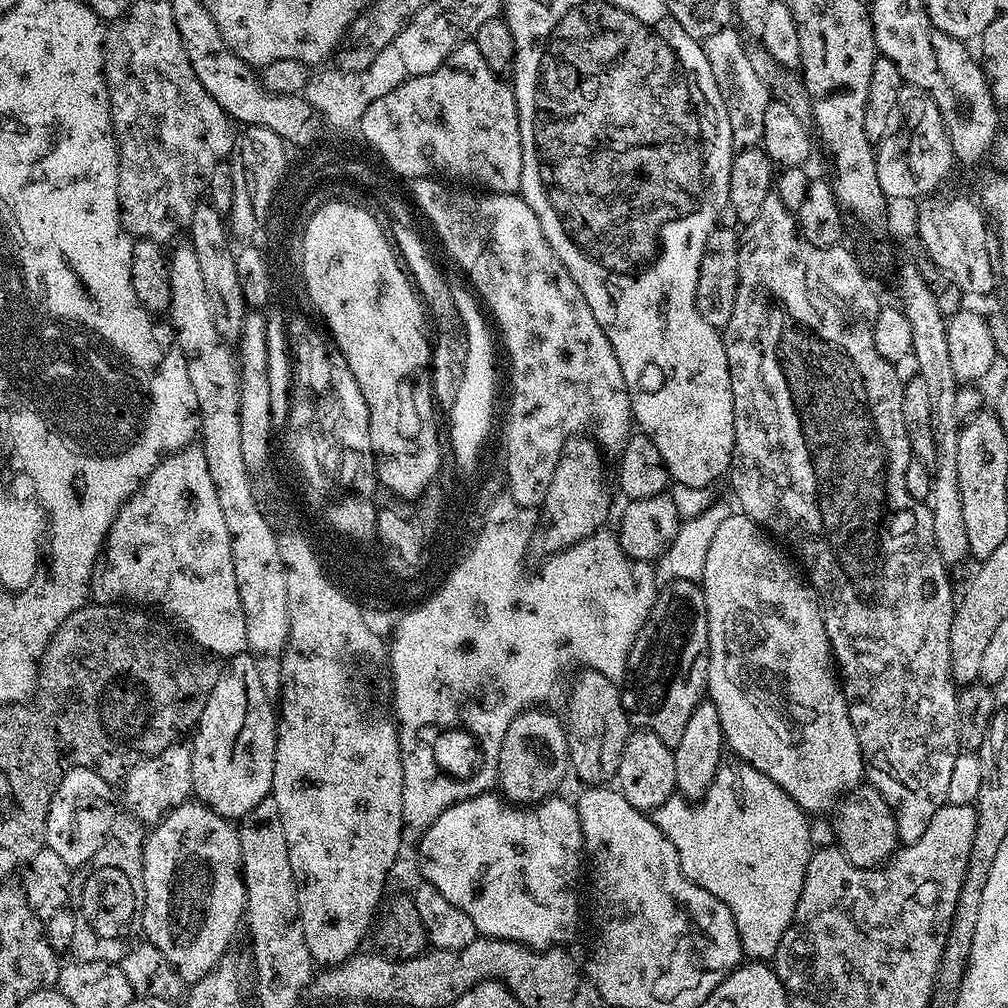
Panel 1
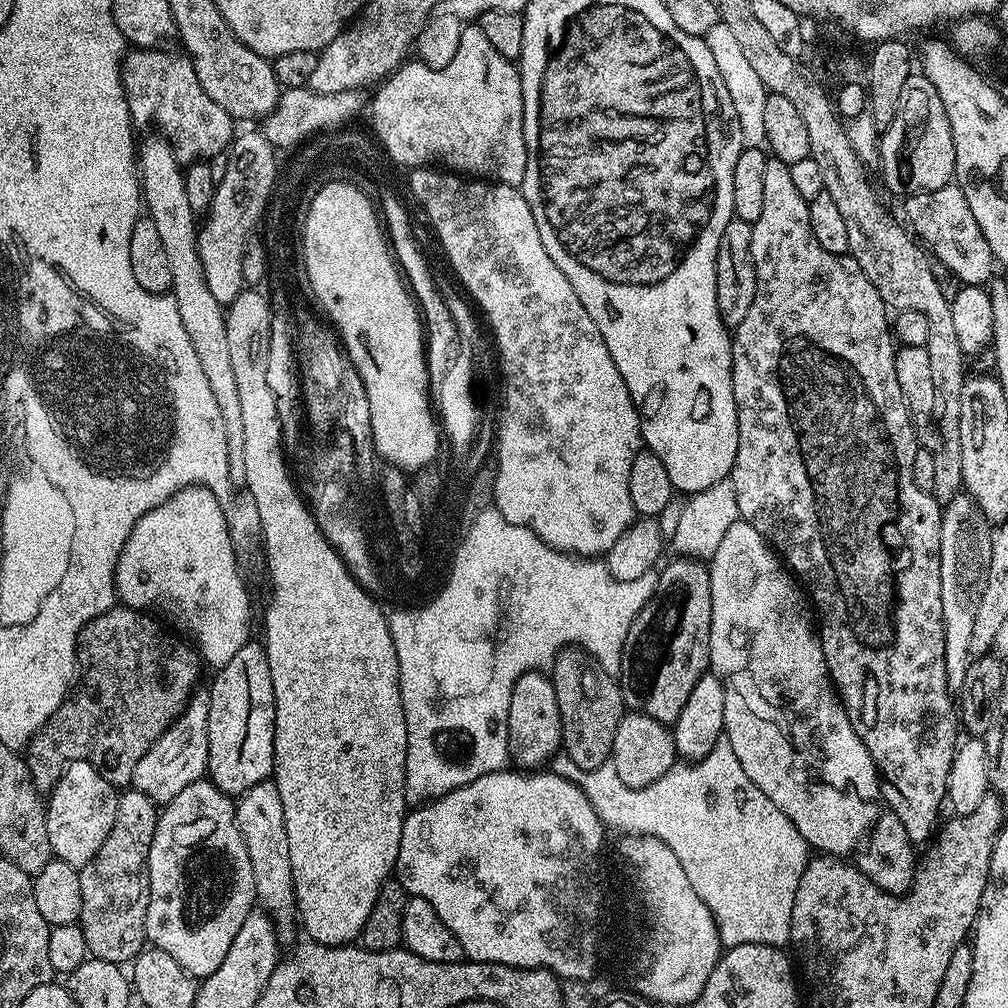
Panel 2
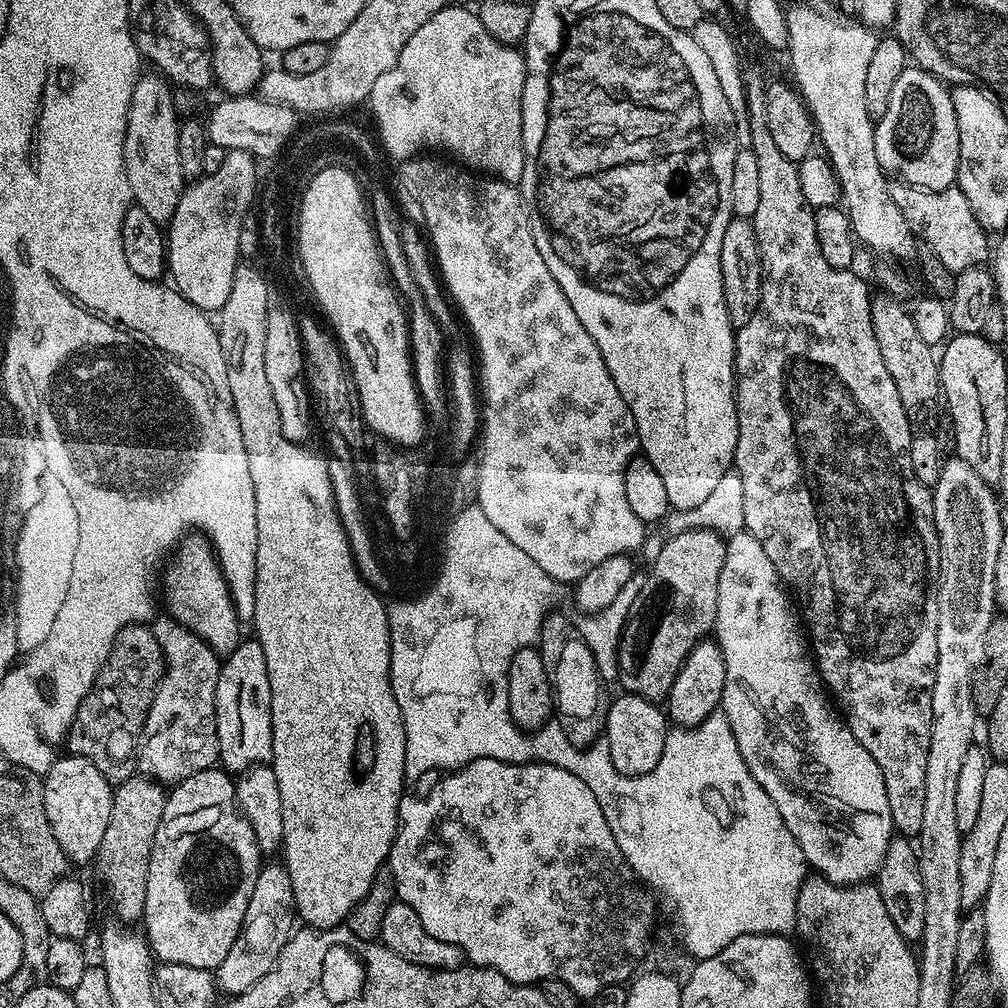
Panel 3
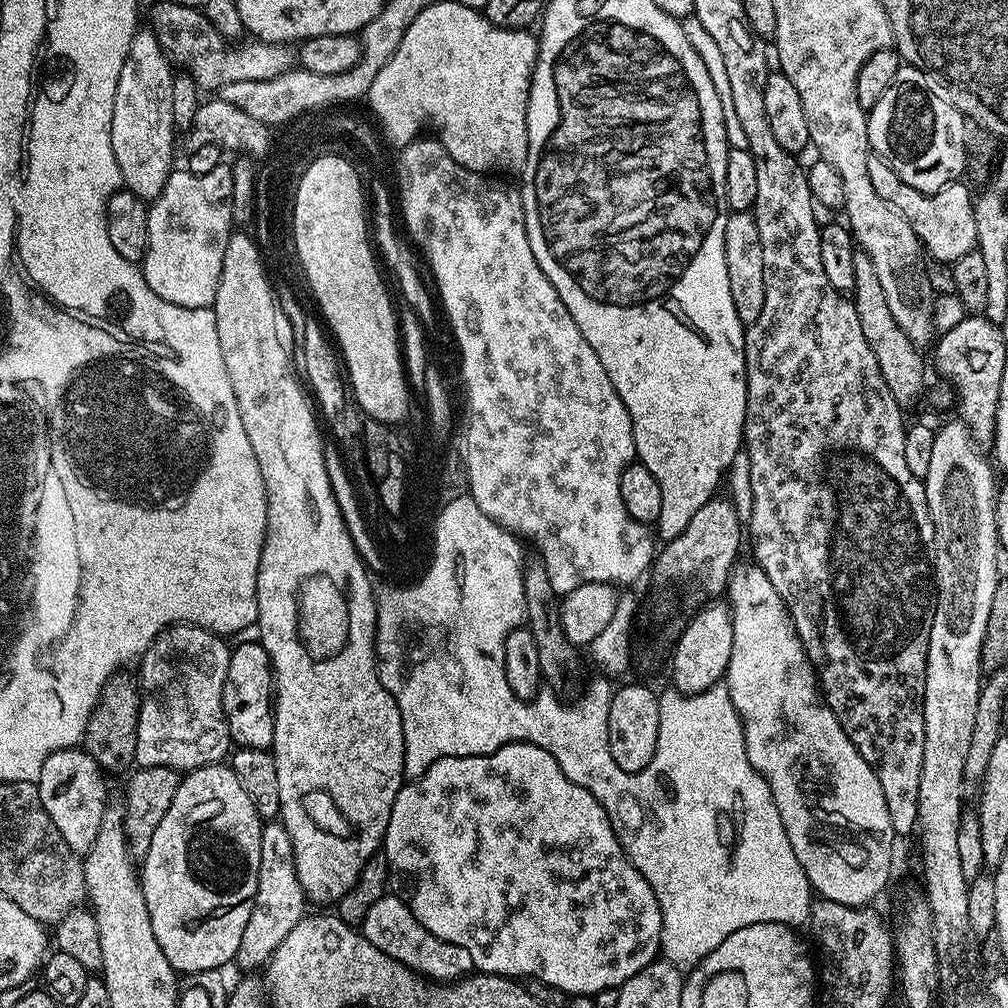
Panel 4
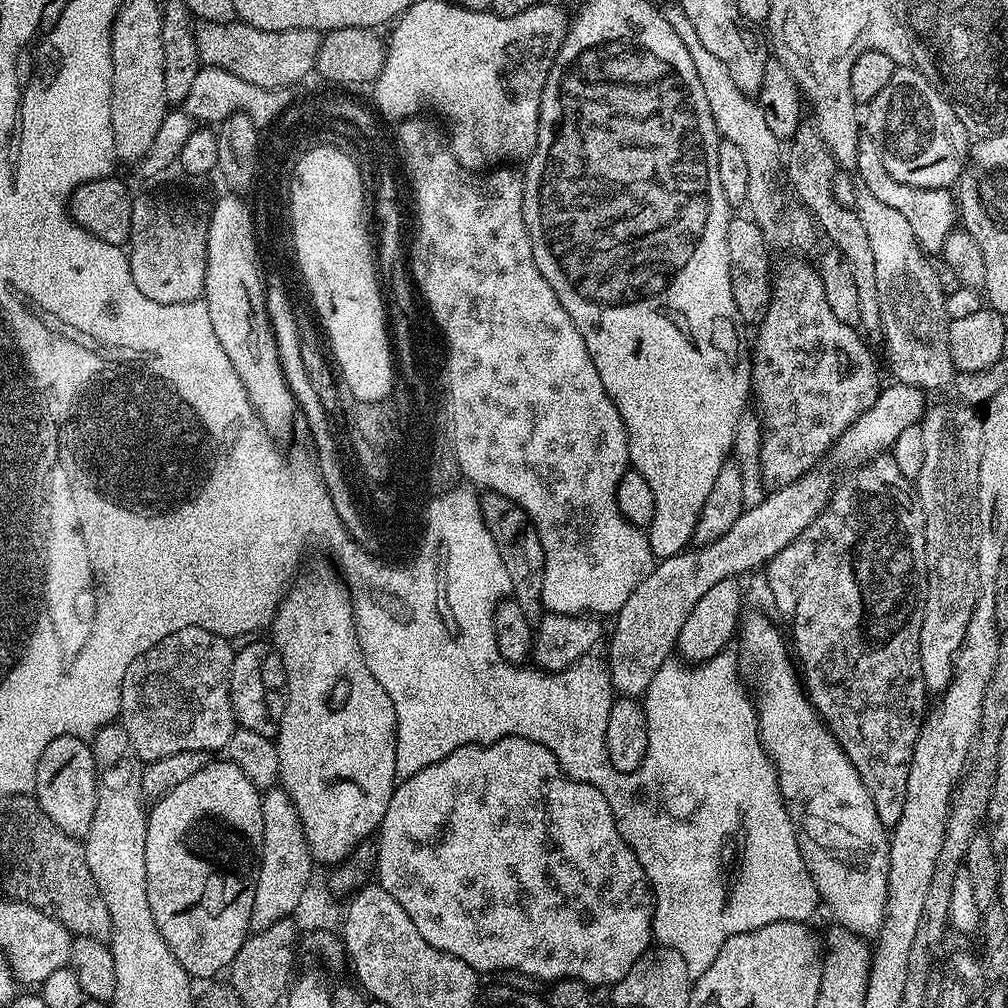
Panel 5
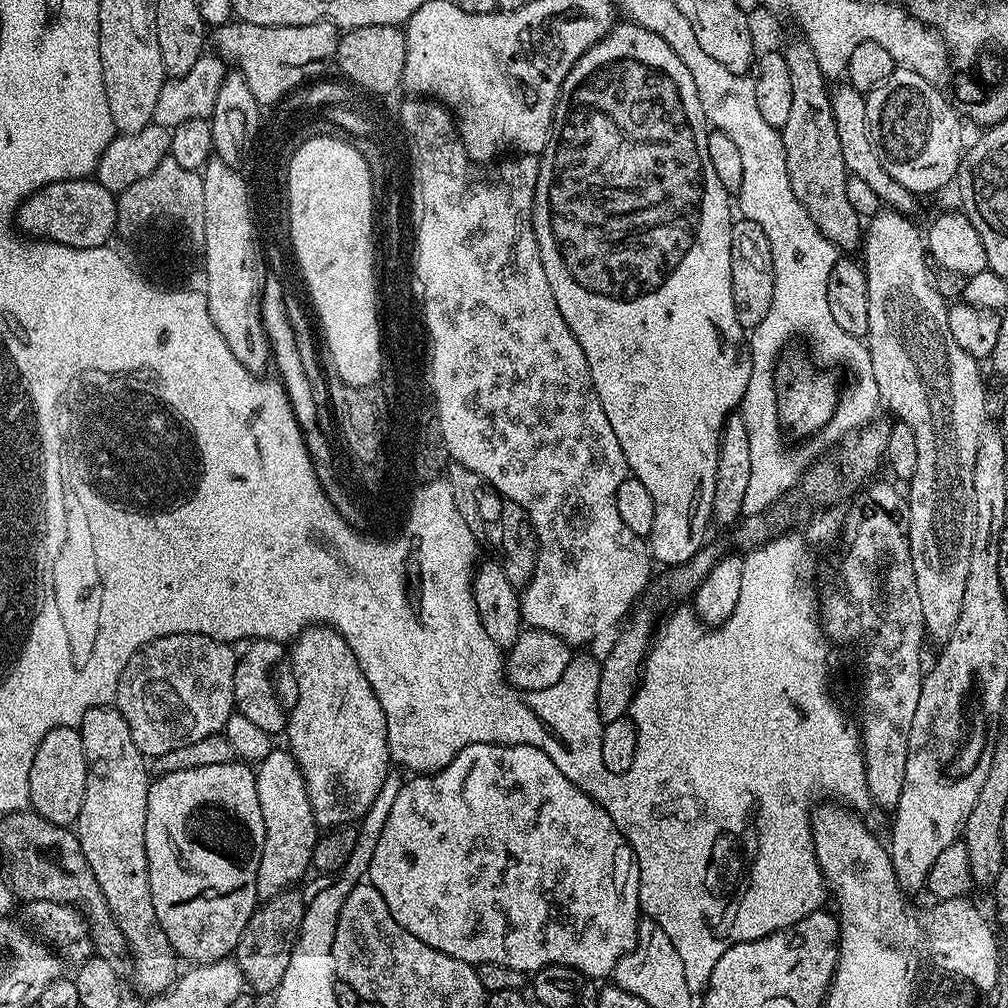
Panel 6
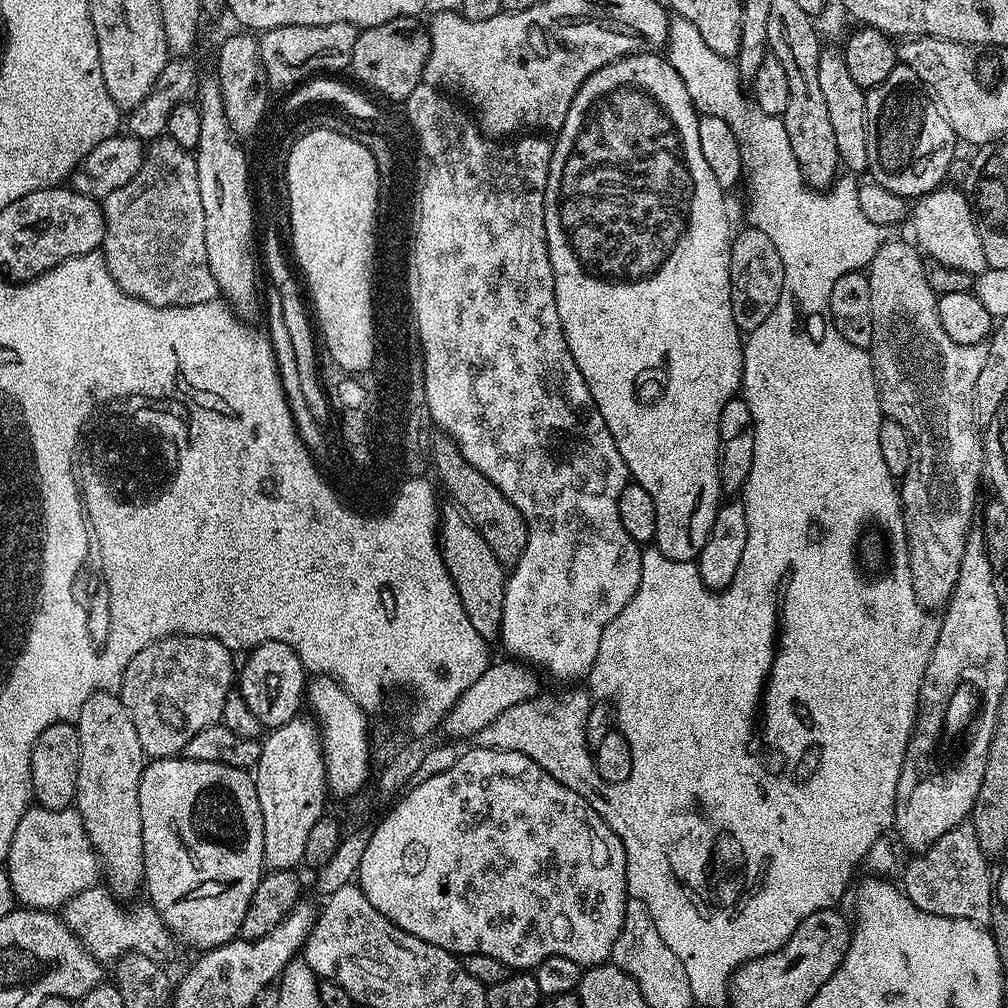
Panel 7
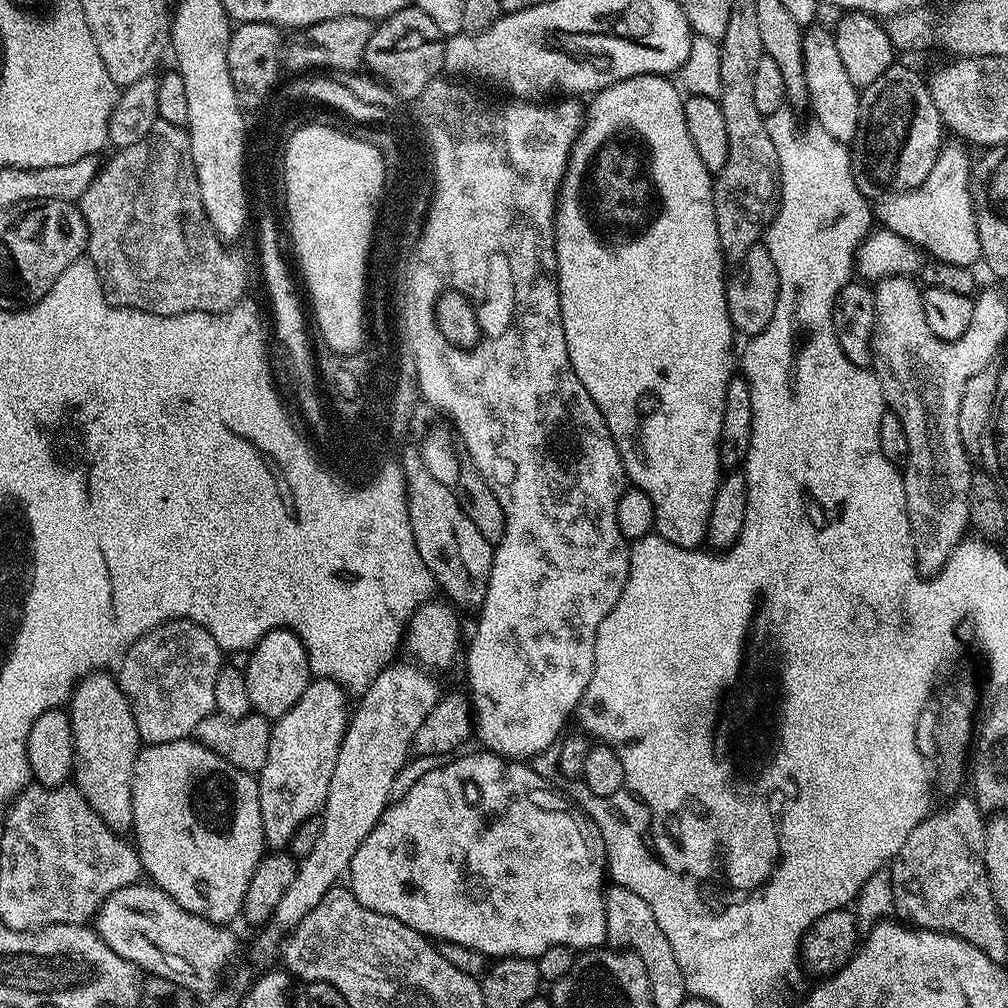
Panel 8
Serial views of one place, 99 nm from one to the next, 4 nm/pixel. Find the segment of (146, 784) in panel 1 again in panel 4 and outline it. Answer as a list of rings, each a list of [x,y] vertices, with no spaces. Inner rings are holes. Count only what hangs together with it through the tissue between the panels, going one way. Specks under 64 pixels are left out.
[[[173,624],[154,638],[139,661],[141,702],[135,759],[139,767],[162,766],[187,774],[207,764],[219,764],[229,755],[233,743],[222,694],[231,657],[232,648],[225,637],[196,624]]]

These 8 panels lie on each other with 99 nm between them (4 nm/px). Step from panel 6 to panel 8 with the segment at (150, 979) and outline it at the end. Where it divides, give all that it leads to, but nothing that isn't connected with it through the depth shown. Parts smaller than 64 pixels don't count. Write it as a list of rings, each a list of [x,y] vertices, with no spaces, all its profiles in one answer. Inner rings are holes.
[[[101,670],[81,676],[72,689],[70,715],[74,734],[75,787],[90,802],[90,806],[106,822],[111,832],[127,833],[134,822],[132,805],[132,771],[142,741],[130,702],[120,689],[120,681],[115,675]]]

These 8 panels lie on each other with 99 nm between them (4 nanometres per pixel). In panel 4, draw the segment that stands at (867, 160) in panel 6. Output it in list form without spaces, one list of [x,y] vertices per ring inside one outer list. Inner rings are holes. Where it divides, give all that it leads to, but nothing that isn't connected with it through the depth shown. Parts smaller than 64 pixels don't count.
[[[869,155],[868,165],[870,183],[874,190],[878,190],[880,197],[890,202],[890,206],[894,206],[894,210],[898,210],[898,214],[902,214],[906,222],[910,222],[914,234],[932,260],[953,265],[958,258],[977,251],[978,230],[974,226],[974,192],[971,192],[964,182],[947,184],[937,192],[919,192],[914,190],[914,186],[906,186],[906,182],[902,182],[902,178],[898,178],[892,167],[884,163],[879,156]]]

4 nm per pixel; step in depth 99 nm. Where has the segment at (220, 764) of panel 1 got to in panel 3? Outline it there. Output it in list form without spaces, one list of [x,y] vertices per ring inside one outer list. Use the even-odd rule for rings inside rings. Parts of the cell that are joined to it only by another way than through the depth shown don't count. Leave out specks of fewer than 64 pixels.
[[[255,638],[241,639],[239,646],[223,657],[216,691],[216,737],[219,763],[229,773],[243,774],[272,759],[270,674],[266,674],[266,654]]]

